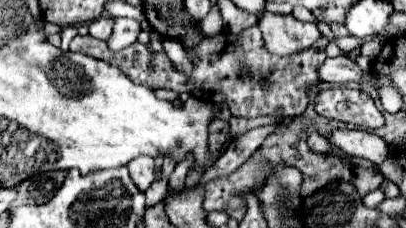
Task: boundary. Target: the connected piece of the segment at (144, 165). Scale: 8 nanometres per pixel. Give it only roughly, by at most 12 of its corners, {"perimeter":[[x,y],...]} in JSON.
{"perimeter":[[134,157],[126,167],[138,189],[154,181],[154,159]]}

